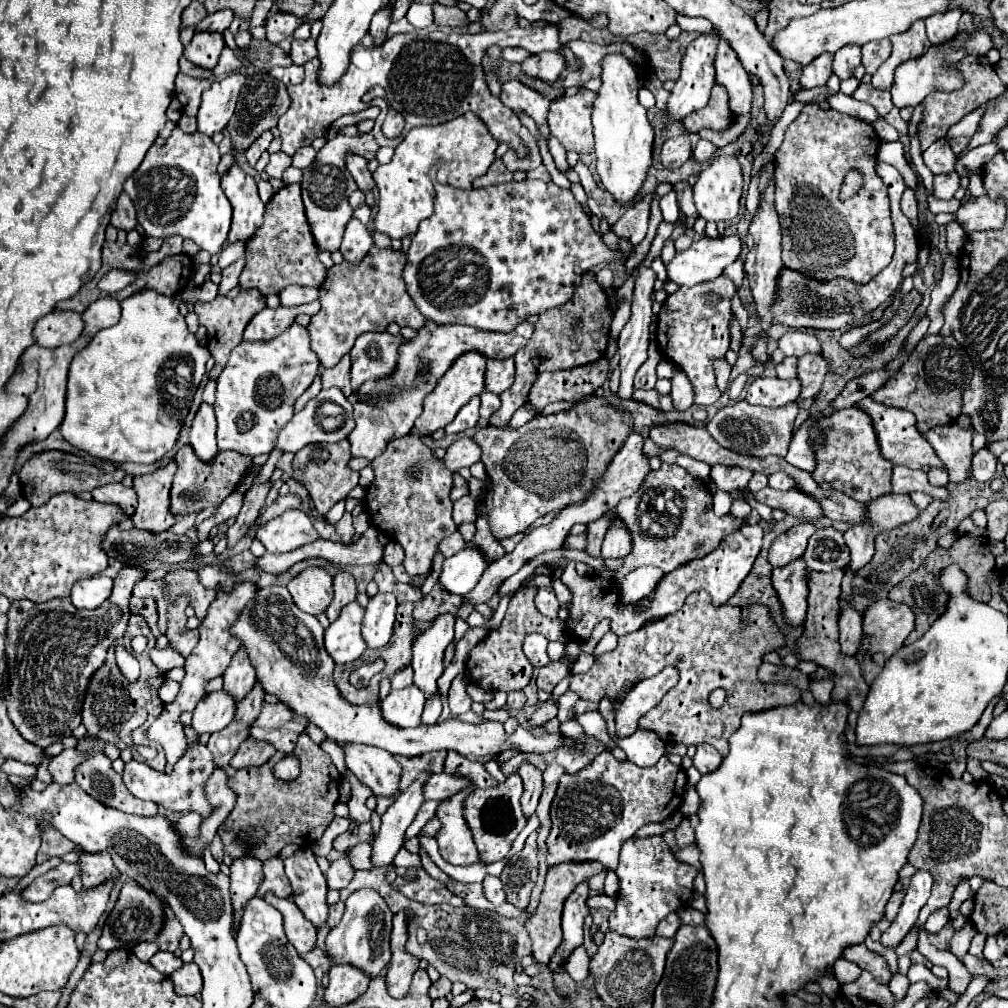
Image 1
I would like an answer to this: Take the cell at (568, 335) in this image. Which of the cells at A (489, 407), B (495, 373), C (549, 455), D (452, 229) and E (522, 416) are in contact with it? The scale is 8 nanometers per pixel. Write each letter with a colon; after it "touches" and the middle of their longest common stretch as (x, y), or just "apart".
A: touches (497, 409)
B: touches (514, 377)
C: touches (498, 425)
D: touches (571, 295)
E: touches (513, 414)

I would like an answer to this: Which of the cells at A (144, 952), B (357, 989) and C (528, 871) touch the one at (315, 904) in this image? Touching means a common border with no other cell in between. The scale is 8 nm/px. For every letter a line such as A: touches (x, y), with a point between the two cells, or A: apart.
A: apart
B: apart
C: apart

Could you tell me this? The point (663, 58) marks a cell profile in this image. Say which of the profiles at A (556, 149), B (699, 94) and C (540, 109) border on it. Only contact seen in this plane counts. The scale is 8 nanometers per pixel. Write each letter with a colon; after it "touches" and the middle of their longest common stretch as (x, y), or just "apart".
A: apart
B: touches (684, 54)
C: apart

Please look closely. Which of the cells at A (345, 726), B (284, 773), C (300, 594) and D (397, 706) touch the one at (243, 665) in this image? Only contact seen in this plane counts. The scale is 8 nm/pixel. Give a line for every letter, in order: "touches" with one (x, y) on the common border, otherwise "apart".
A: touches (250, 659)
B: apart
C: apart
D: apart

